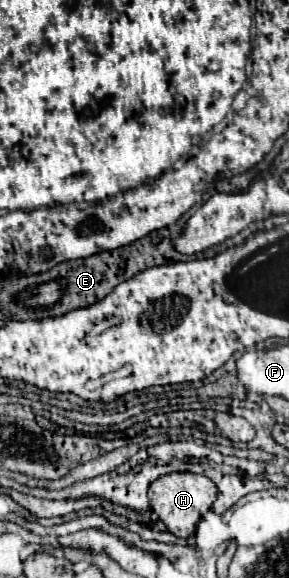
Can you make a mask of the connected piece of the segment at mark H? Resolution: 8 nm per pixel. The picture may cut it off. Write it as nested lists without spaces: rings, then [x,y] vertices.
[[[170,472],[154,480],[148,488],[148,498],[150,498],[150,508],[158,514],[158,518],[166,524],[166,530],[172,532],[178,538],[188,538],[194,534],[198,520],[202,518],[204,512],[208,512],[218,496],[216,484],[206,478],[204,474],[194,474],[194,472]]]

